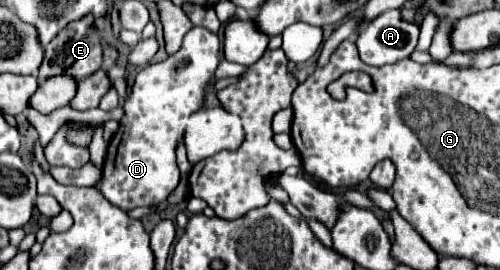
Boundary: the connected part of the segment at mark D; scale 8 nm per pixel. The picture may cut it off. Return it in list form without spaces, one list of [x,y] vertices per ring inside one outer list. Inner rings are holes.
[[[193,27],[181,49],[161,63],[143,67],[123,103],[123,117],[119,131],[109,141],[101,193],[119,209],[147,207],[165,201],[179,185],[179,169],[175,161],[177,145],[183,141],[187,119],[197,109],[203,109],[205,89],[211,83],[219,65],[219,39],[205,27]]]

